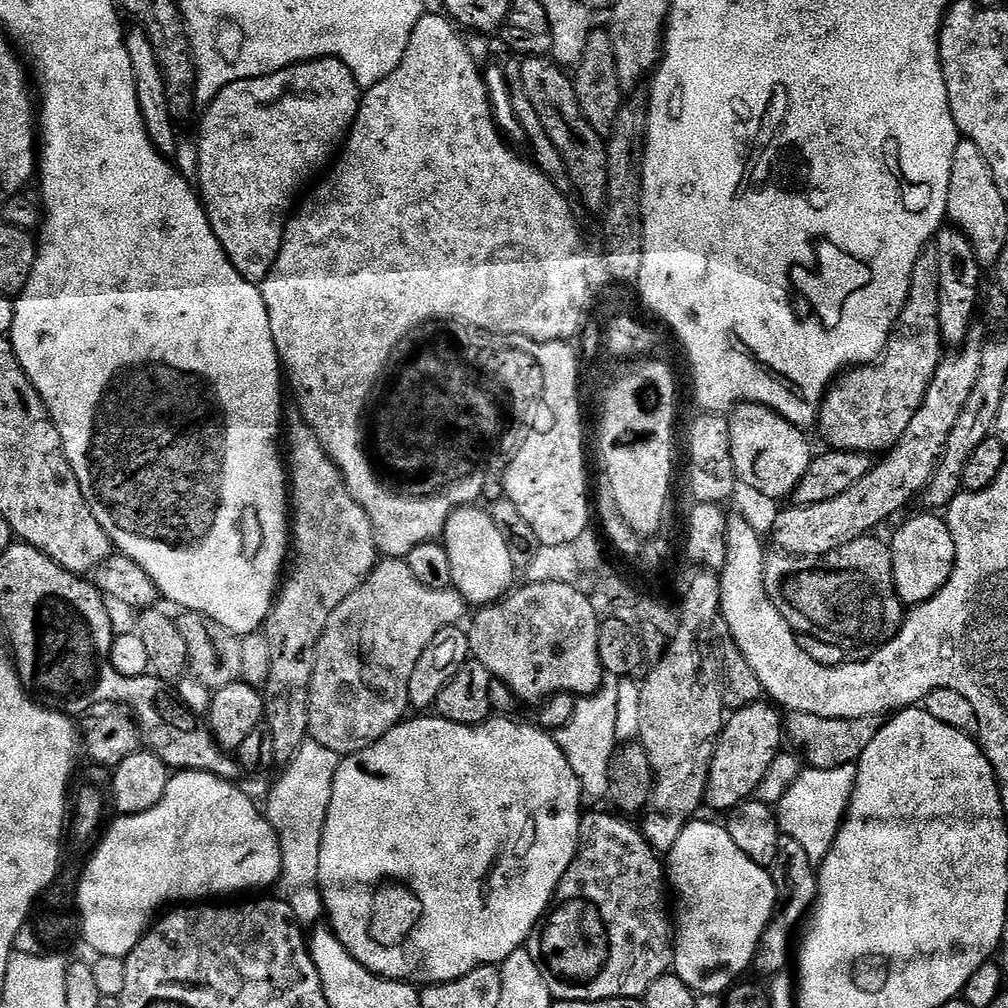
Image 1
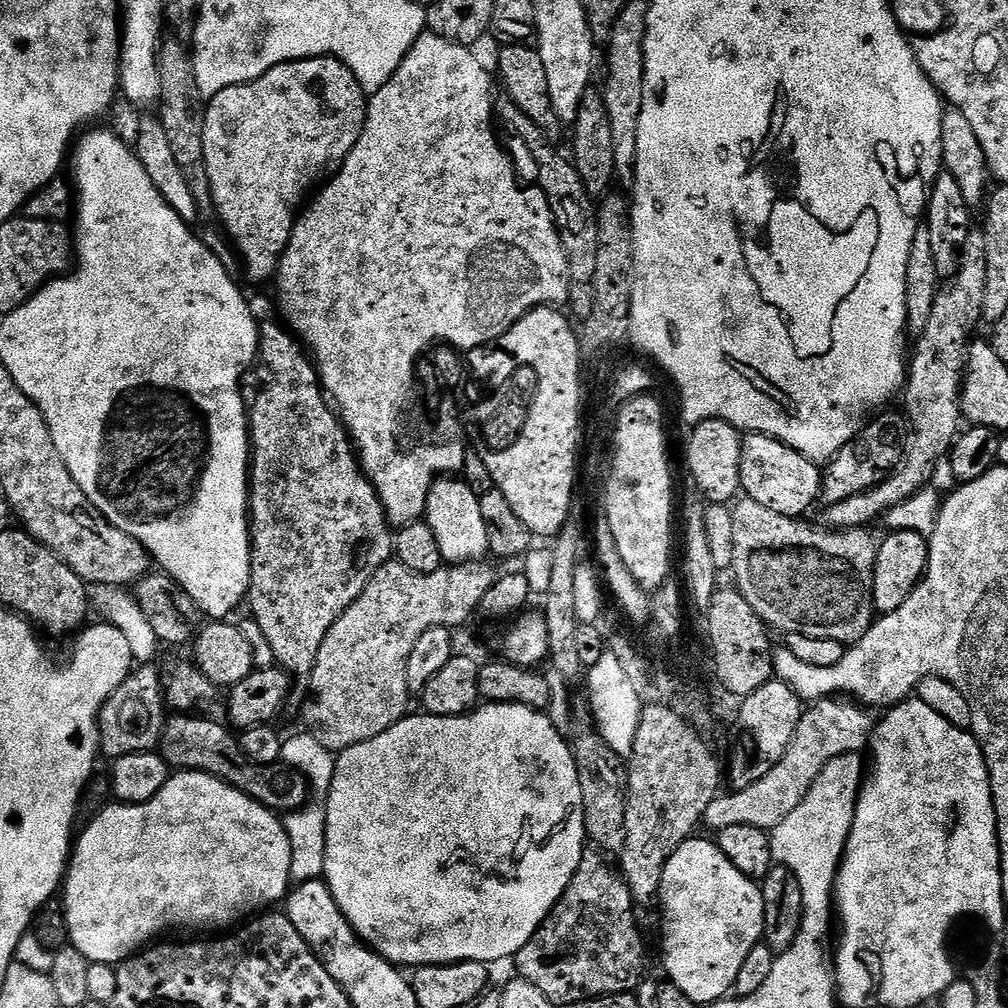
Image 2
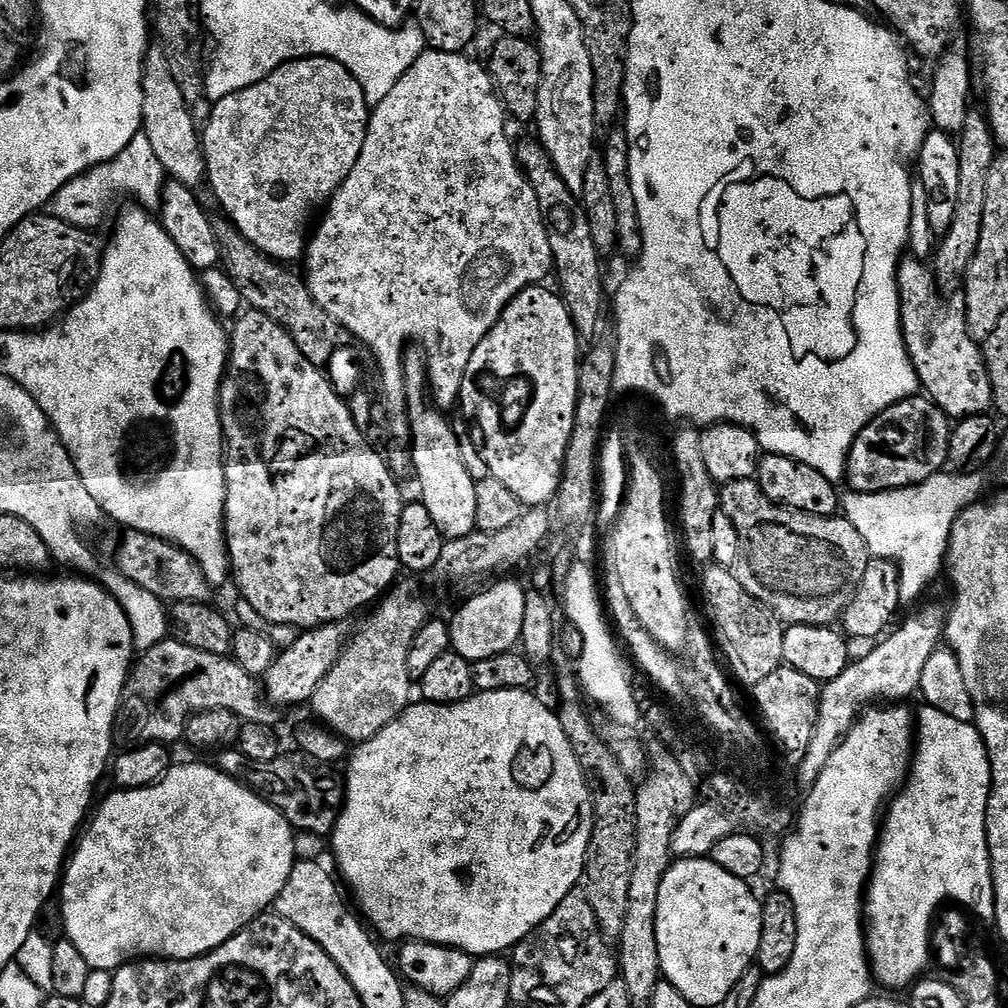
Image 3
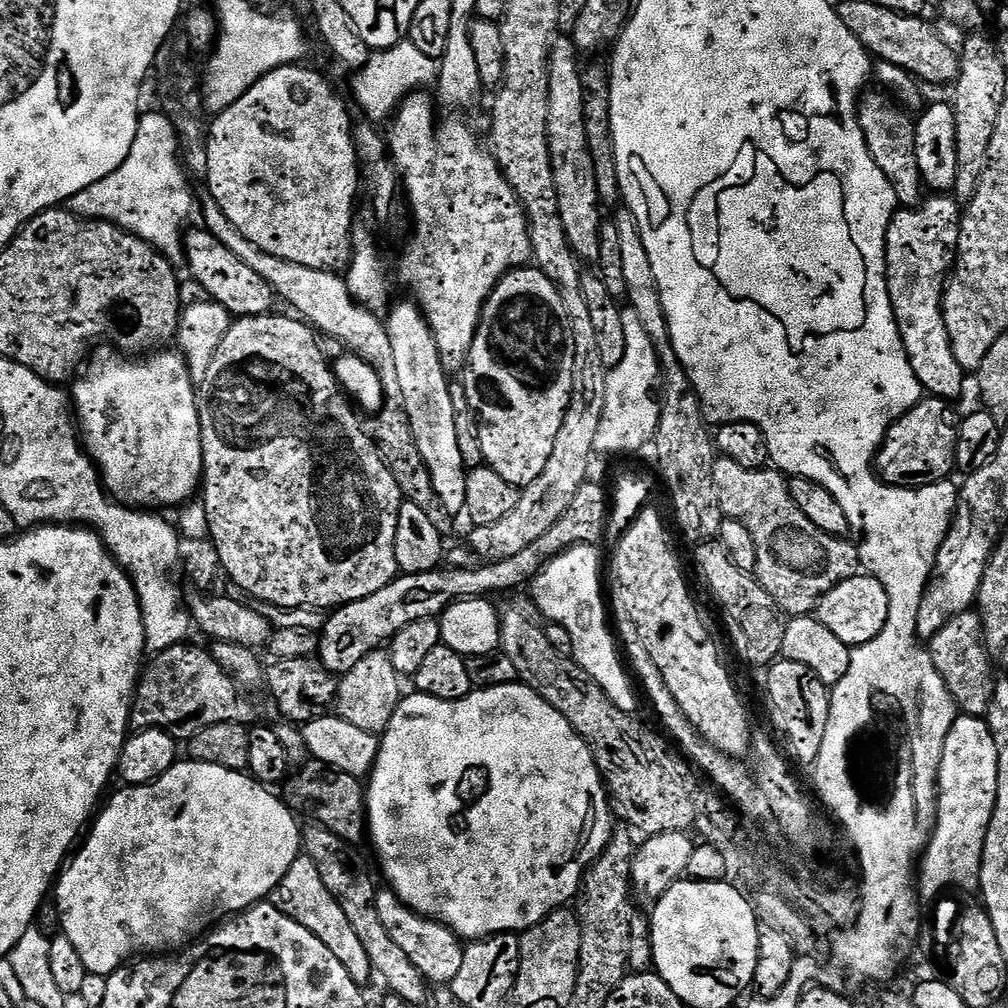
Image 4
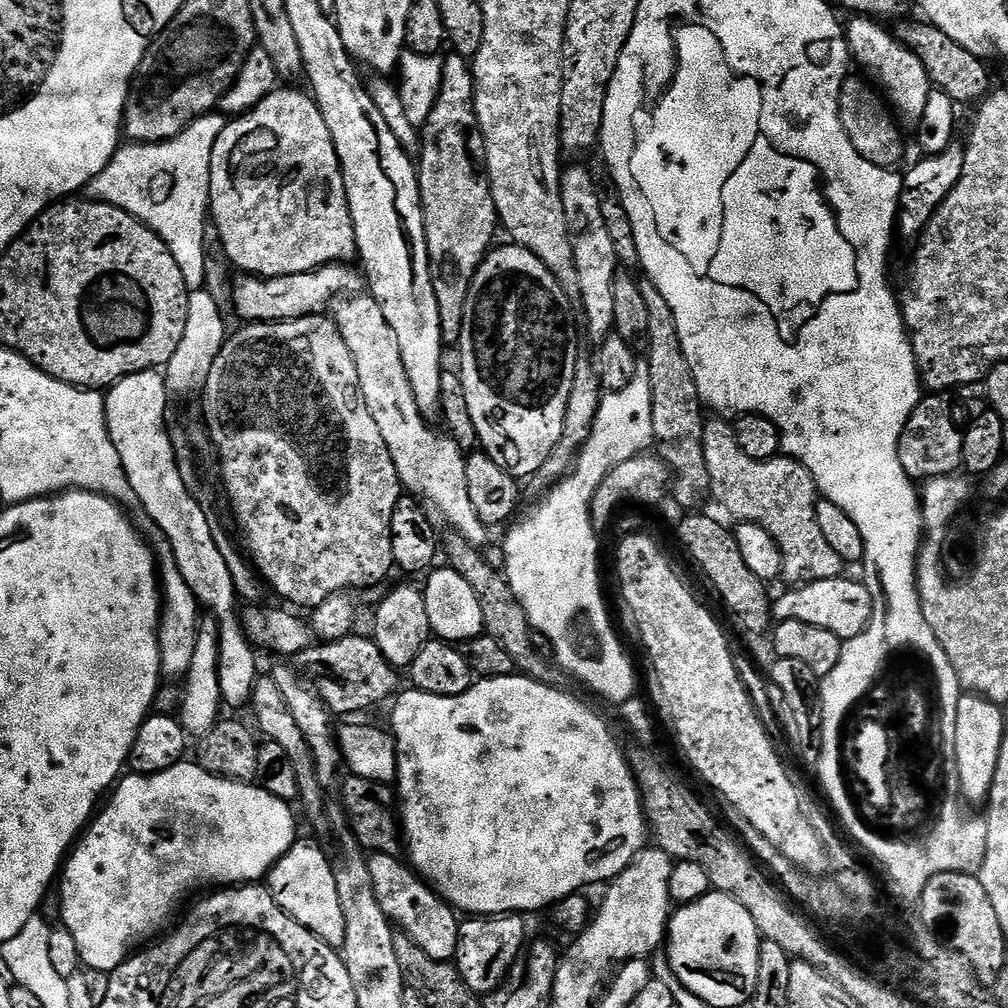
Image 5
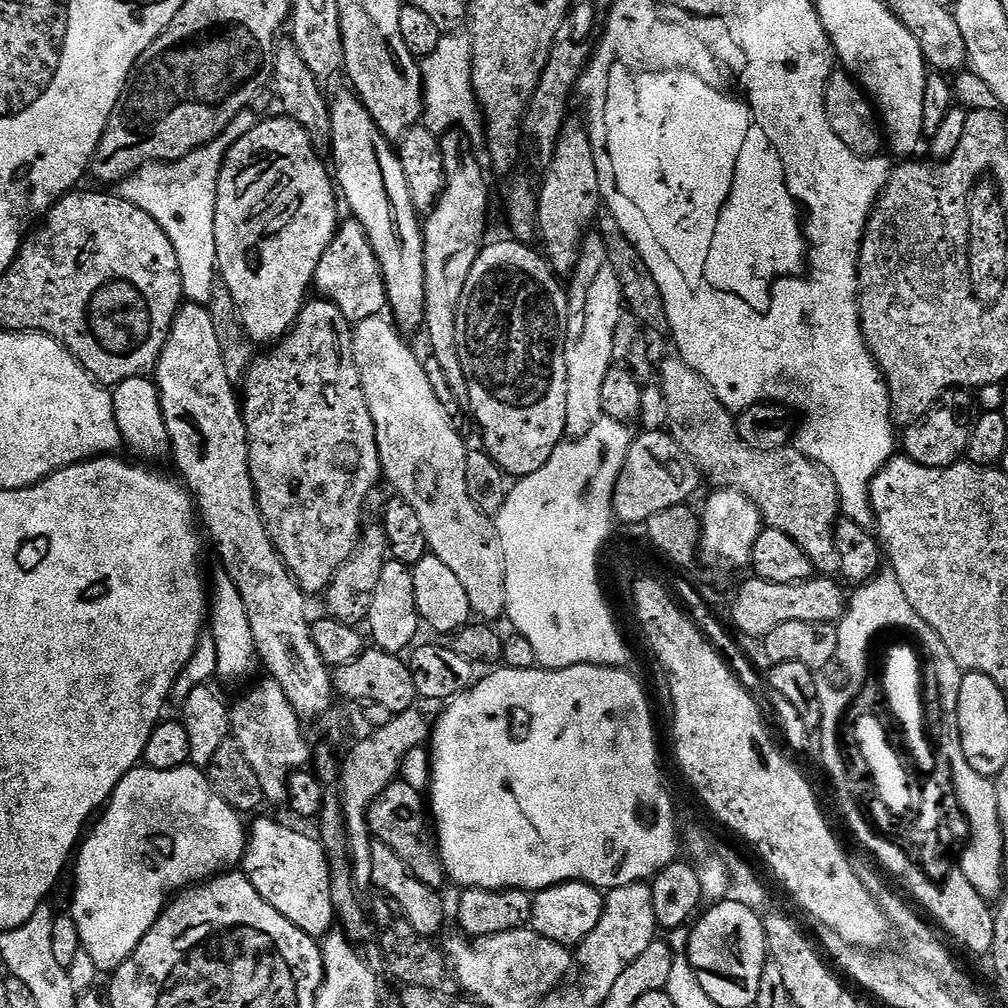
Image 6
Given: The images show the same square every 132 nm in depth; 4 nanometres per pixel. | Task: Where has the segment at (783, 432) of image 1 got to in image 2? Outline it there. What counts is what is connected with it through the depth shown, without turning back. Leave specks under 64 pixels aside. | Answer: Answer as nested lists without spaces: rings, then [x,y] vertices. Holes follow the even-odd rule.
[[[754,432],[745,435],[743,442],[740,463],[740,486],[743,495],[758,502],[758,506],[775,510],[777,514],[807,517],[807,512],[820,500],[821,469],[798,450],[766,434]]]

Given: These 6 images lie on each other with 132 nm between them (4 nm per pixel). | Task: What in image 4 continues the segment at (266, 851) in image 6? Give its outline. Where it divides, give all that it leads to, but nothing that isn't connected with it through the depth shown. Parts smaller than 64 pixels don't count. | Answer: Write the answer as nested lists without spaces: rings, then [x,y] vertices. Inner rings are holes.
[[[297,856],[294,866],[286,870],[286,878],[282,878],[282,882],[278,882],[273,890],[270,902],[278,910],[282,910],[282,914],[294,918],[298,926],[306,926],[306,930],[310,930],[310,934],[314,934],[314,938],[318,938],[322,946],[326,946],[330,954],[334,954],[334,958],[338,958],[338,962],[346,966],[346,974],[350,974],[356,984],[364,986],[368,979],[373,979],[372,963],[366,949],[362,947],[358,934],[354,934],[354,926],[350,926],[346,913],[342,911],[342,906],[338,906],[334,894],[326,890],[326,885],[322,883],[322,877],[309,856]]]

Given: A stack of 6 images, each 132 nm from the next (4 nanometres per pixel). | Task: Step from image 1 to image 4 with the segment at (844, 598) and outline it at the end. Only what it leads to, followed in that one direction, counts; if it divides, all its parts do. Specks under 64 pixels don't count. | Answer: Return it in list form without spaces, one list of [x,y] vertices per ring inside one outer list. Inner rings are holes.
[[[720,458],[714,466],[714,486],[718,486],[718,502],[725,517],[742,522],[754,537],[758,549],[754,573],[757,582],[789,617],[815,613],[820,599],[830,594],[834,586],[861,571],[857,545],[814,526],[794,502],[785,473],[767,467],[743,468],[738,462]]]

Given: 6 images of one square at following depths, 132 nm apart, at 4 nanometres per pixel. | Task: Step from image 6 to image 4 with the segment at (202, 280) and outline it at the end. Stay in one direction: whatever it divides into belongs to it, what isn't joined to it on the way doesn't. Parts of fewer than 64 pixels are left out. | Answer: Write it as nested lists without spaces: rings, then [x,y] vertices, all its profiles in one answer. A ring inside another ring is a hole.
[[[153,110],[149,116],[141,115],[138,134],[134,146],[130,146],[130,154],[126,154],[126,162],[114,174],[106,174],[106,178],[86,186],[86,190],[78,190],[78,194],[66,201],[66,207],[84,220],[105,220],[125,228],[157,248],[173,268],[180,270],[186,264],[184,234],[194,203],[188,184],[176,128],[163,112]]]

